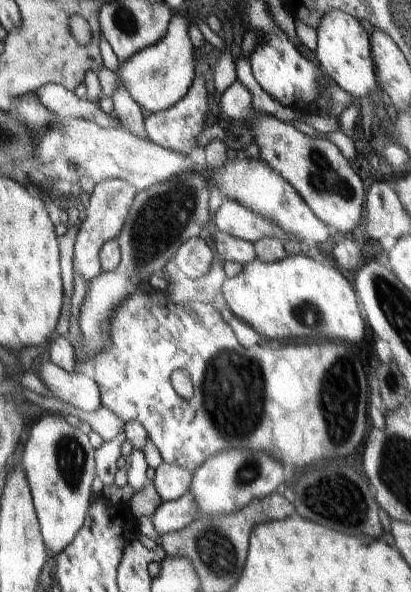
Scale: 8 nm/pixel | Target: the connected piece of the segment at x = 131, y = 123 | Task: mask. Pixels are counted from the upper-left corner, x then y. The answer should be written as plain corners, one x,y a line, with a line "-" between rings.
122,84
118,85
111,98
114,101
112,114
117,116
121,127
132,135
136,135
138,139
149,139
142,107
132,99
132,95
126,91
126,87

